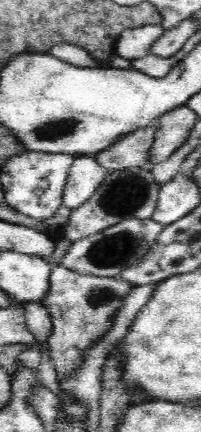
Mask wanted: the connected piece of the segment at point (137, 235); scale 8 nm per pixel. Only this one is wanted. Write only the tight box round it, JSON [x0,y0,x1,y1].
[62,218,164,278]

